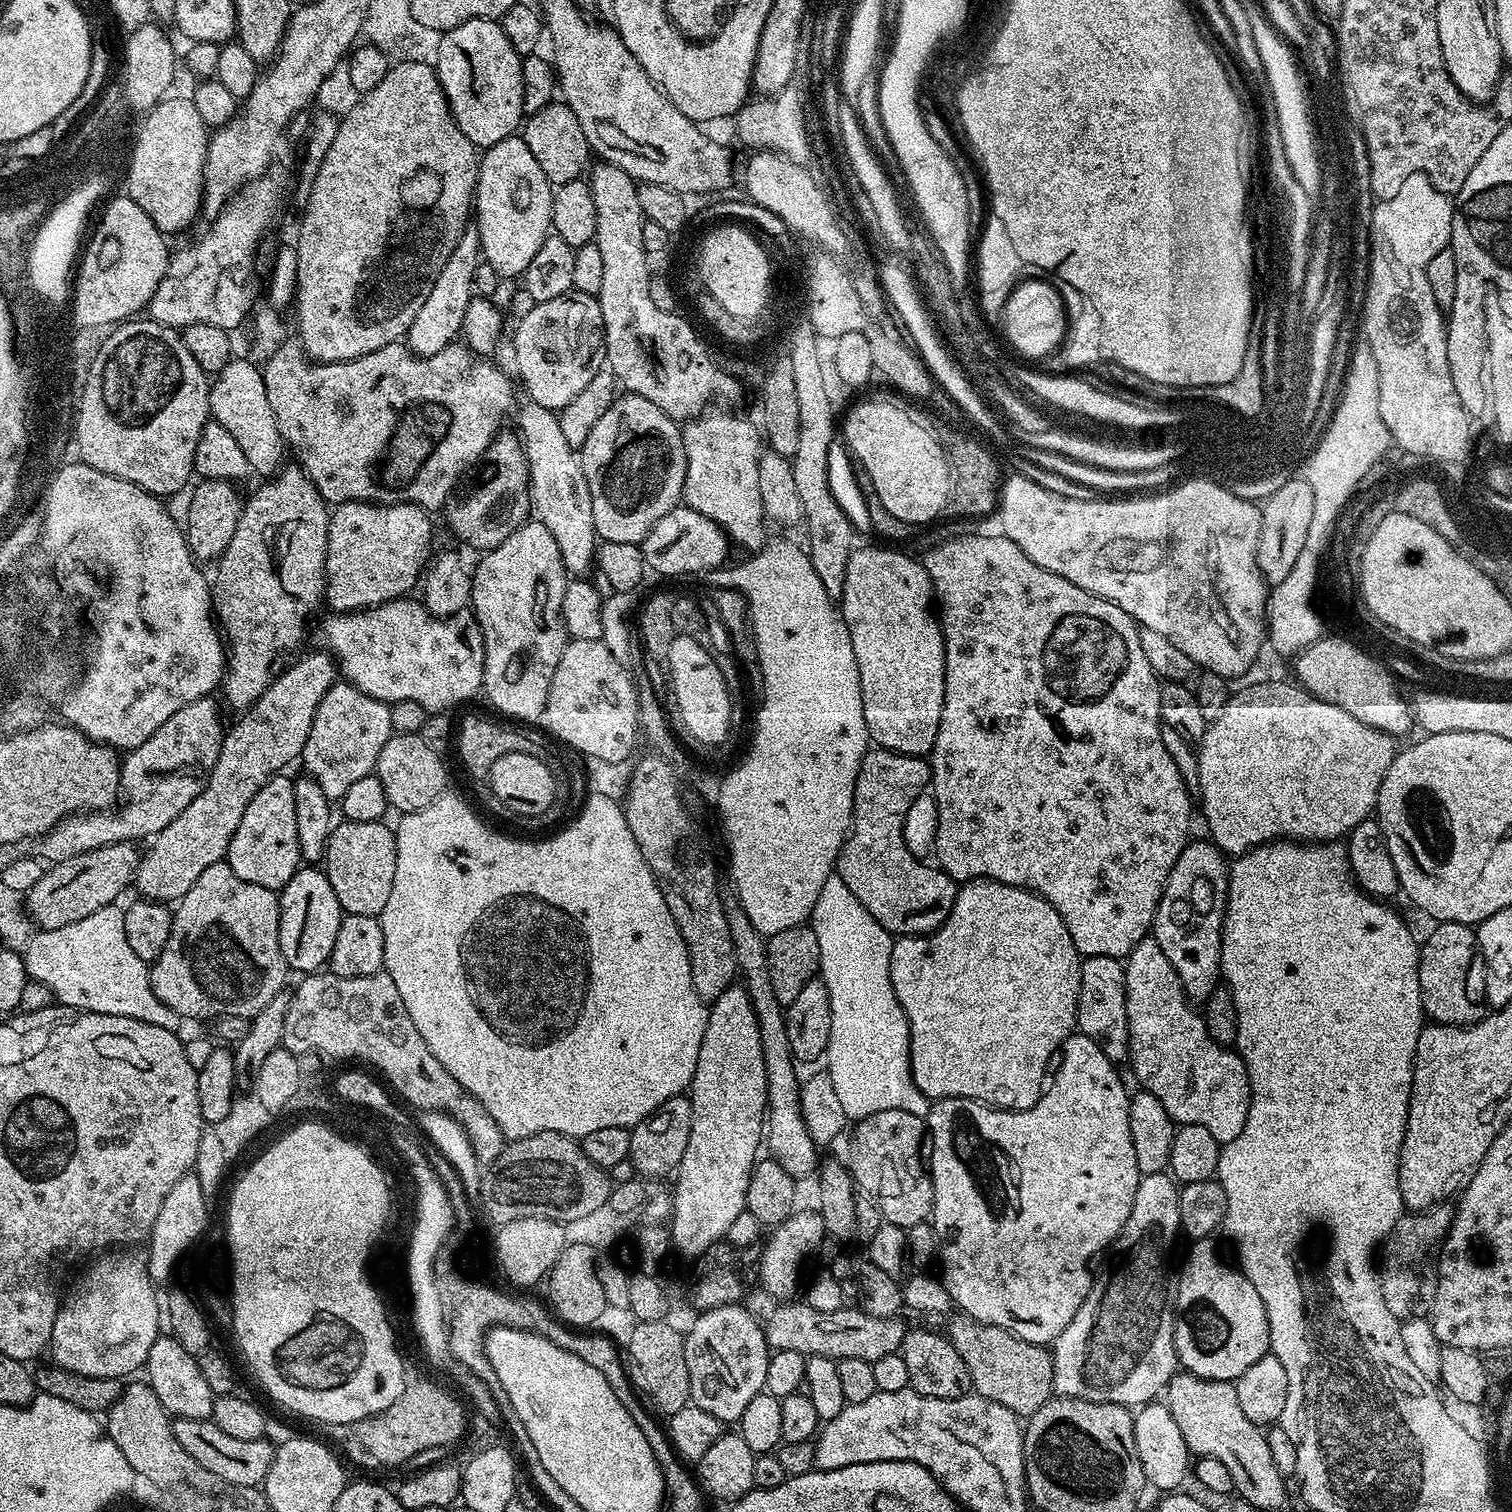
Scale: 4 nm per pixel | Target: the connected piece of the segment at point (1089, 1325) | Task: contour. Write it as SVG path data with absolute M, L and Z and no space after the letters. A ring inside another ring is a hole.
M1167 1171L1158 1174L1146 1174L1140 1177L1138 1190L1134 1190L1134 1206L1130 1206L1130 1218L1126 1218L1126 1226L1121 1230L1119 1236L1114 1241L1116 1248L1116 1269L1112 1272L1112 1277L1108 1280L1108 1285L1104 1288L1104 1293L1100 1296L1100 1301L1096 1304L1096 1321L1077 1318L1062 1330L1062 1334L1054 1341L1054 1347L1051 1349L1052 1365L1054 1366L1054 1382L1052 1391L1056 1396L1069 1396L1079 1400L1089 1400L1090 1402L1106 1402L1107 1404L1123 1404L1125 1406L1143 1406L1153 1403L1156 1396L1167 1389L1173 1376L1178 1372L1178 1357L1176 1355L1176 1325L1173 1323L1174 1312L1171 1307L1164 1308L1164 1299L1169 1299L1170 1288L1168 1284L1168 1255L1172 1252L1172 1247L1176 1244L1176 1236L1181 1235L1180 1230L1180 1188L1177 1181L1173 1179Z

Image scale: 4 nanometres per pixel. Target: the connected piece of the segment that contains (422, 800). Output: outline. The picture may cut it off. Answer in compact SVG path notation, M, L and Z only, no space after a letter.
M415 732L395 733L382 751L378 753L374 774L378 782L382 782L382 790L386 790L389 809L397 813L417 812L439 796L445 795L448 784L448 768L444 765L445 757L441 753L430 750L426 742Z

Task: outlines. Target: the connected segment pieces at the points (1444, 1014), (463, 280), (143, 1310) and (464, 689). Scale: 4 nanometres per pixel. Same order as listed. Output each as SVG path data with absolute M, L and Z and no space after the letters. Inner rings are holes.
M1445 920L1420 944L1418 982L1422 994L1424 1015L1438 1024L1477 1024L1486 1014L1483 1003L1475 1004L1468 997L1468 975L1472 972L1472 959L1478 956L1478 945L1473 925Z
M475 227L465 228L462 238L458 238L458 246L454 246L454 254L446 258L446 266L434 278L434 286L430 286L430 294L426 294L426 302L422 302L418 314L414 314L414 322L410 322L406 343L416 356L433 356L453 343L461 335L466 306L474 299L475 270L481 263L480 236Z
M108 1256L90 1265L73 1286L72 1293L65 1300L63 1297L57 1307L50 1341L55 1367L90 1378L128 1378L136 1374L131 1372L139 1368L141 1371L148 1363L150 1346L154 1346L162 1332L162 1308L156 1305L155 1291L157 1289L148 1279L148 1269L141 1257L139 1260L136 1256Z
M401 598L387 600L361 612L328 614L320 624L320 640L329 656L336 661L339 675L364 694L375 700L383 700L391 706L398 702L418 702L429 714L448 712L455 704L464 704L484 687L484 639L471 607L458 614L432 616L419 599Z

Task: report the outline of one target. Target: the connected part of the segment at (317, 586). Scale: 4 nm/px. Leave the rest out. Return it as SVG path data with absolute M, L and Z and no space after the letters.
M281 467L275 476L265 479L261 483L264 485L249 500L247 497L243 501L234 538L230 538L230 546L226 546L215 565L212 608L226 641L223 703L228 703L232 708L240 708L239 710L251 708L253 702L268 689L277 671L276 663L291 648L299 646L300 639L304 636L304 623L307 622L308 615L322 604L324 596L330 505L324 501L303 468L288 467Z

